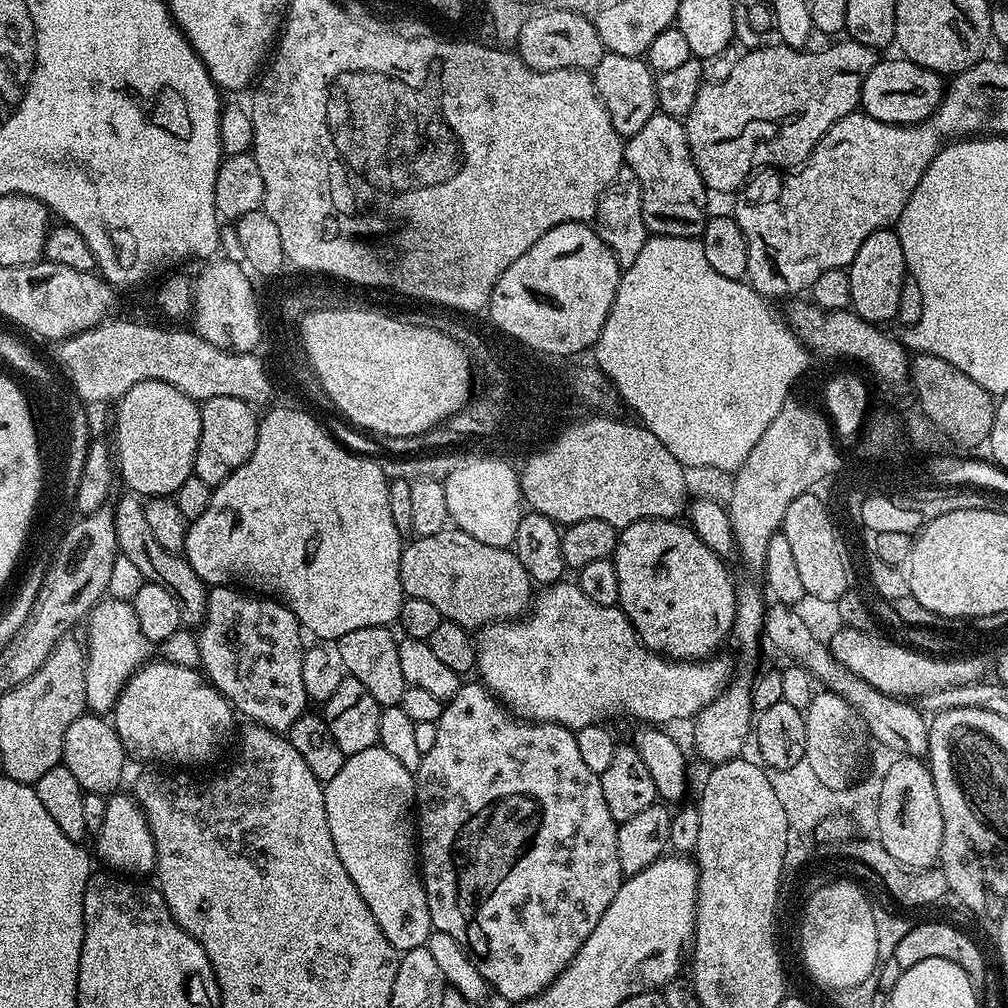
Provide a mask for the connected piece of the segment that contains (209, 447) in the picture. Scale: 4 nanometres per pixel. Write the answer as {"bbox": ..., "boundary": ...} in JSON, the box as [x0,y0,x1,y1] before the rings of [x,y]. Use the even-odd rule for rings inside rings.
{"bbox":[194,398,260,485],"boundary":[[[210,398],[200,404],[200,421],[202,430],[198,438],[196,451],[196,467],[194,474],[202,478],[202,482],[210,485],[221,484],[238,466],[242,466],[254,454],[254,446],[258,442],[260,420],[257,409],[247,404],[242,398]]]}

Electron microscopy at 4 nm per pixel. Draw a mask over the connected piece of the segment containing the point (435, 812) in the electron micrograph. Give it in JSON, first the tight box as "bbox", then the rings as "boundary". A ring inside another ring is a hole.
{"bbox":[414,683,622,1002],"boundary":[[[461,683],[458,694],[454,694],[454,698],[445,703],[442,714],[434,725],[436,733],[432,736],[432,745],[429,748],[427,745],[414,774],[418,856],[422,861],[422,879],[433,929],[450,934],[451,938],[470,953],[478,973],[487,981],[487,987],[492,990],[496,988],[502,999],[509,1002],[529,1000],[531,996],[537,996],[539,992],[551,986],[556,975],[572,961],[574,954],[578,954],[582,942],[590,938],[594,926],[598,926],[598,918],[606,914],[606,906],[614,902],[614,894],[618,894],[622,883],[616,837],[618,822],[610,814],[606,798],[602,798],[600,777],[594,774],[594,770],[587,768],[586,761],[581,757],[573,729],[561,724],[537,724],[519,719],[513,716],[483,683],[475,683]],[[480,776],[496,776],[496,800],[492,797],[487,782],[480,780]]]}

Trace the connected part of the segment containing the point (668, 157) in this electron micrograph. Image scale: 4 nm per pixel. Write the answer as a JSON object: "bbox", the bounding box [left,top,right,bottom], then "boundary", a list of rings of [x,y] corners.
{"bbox":[624,111,709,238],"boundary":[[[657,111],[655,116],[638,130],[638,134],[627,137],[624,146],[624,163],[634,170],[634,178],[638,178],[642,190],[642,218],[646,222],[649,233],[654,236],[674,236],[676,238],[696,238],[704,231],[704,221],[708,208],[709,189],[705,188],[702,178],[692,161],[690,146],[686,138],[683,123],[675,116],[667,116]]]}

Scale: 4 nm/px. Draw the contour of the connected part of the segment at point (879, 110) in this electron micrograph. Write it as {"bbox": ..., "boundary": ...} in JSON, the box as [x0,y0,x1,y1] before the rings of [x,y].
{"bbox":[860,58,946,124],"boundary":[[[903,58],[877,59],[874,70],[866,74],[860,91],[860,108],[870,118],[887,124],[920,124],[942,102],[946,80],[941,73],[926,70]]]}

